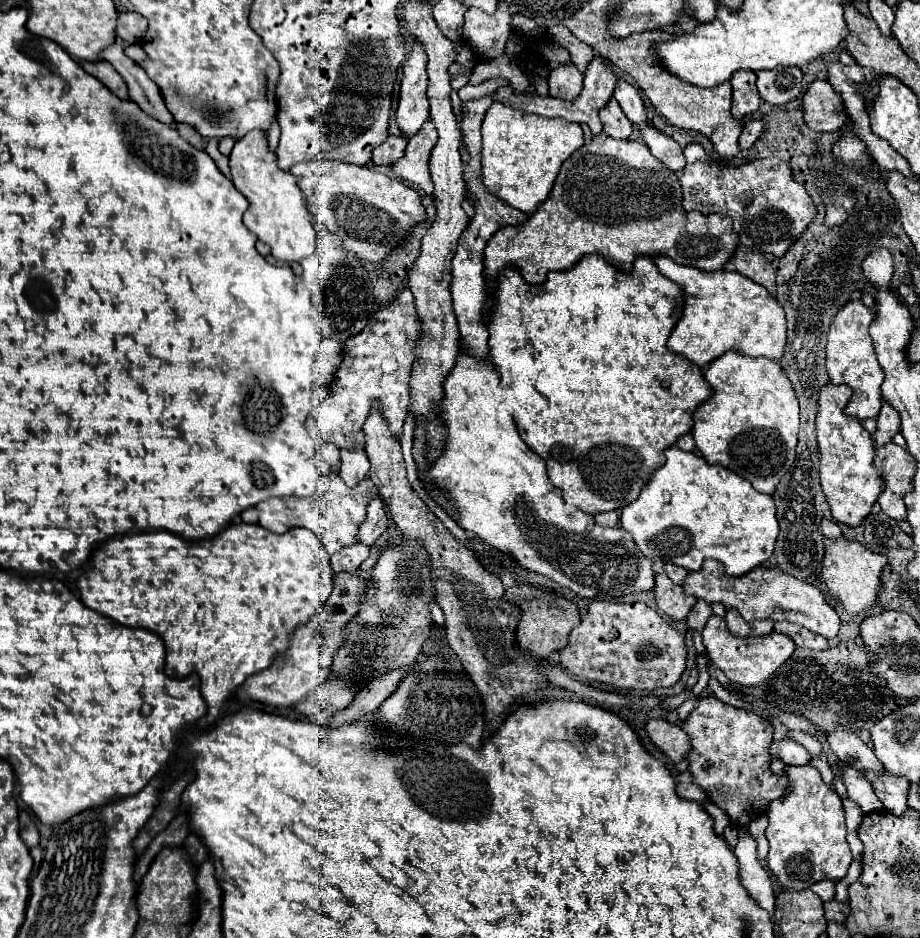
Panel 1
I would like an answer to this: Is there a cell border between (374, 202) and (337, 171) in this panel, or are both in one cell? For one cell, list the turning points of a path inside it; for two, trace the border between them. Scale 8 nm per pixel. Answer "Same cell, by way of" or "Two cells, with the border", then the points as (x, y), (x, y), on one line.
Same cell, by way of (360, 185)

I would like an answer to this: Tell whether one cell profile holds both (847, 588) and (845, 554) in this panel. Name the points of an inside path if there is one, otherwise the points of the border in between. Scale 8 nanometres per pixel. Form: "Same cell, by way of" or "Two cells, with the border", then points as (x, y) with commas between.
Same cell, by way of (854, 571)

